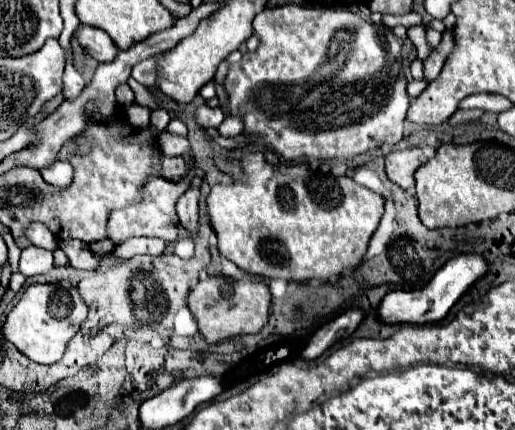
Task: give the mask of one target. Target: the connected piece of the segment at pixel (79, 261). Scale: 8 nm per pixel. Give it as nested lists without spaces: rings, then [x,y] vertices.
[[[60,240],[58,246],[66,252],[68,262],[78,270],[94,270],[98,266],[98,256],[90,252],[88,244],[82,240]]]

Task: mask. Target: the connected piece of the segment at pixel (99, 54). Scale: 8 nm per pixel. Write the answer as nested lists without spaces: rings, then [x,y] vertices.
[[[80,26],[76,30],[76,40],[78,44],[92,56],[96,58],[98,62],[110,62],[114,60],[114,56],[118,54],[118,48],[116,44],[112,42],[112,38],[98,30],[98,28],[92,28],[92,26]]]

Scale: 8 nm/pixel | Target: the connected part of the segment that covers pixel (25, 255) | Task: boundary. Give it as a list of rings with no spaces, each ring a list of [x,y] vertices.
[[[28,246],[22,250],[20,262],[18,262],[18,272],[22,272],[24,276],[36,276],[36,274],[48,272],[52,266],[54,266],[54,258],[52,258],[50,250]]]

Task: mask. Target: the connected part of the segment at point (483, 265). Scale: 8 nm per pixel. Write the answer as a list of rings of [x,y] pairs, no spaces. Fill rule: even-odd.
[[[456,254],[452,260],[448,260],[448,264],[444,264],[444,268],[440,268],[440,272],[436,272],[436,276],[420,290],[398,290],[398,292],[390,292],[384,296],[380,308],[378,308],[378,316],[382,322],[388,324],[400,324],[400,322],[412,322],[412,324],[432,324],[432,322],[440,322],[450,308],[468,292],[470,286],[474,286],[482,276],[486,276],[490,264],[484,256],[480,254]]]

